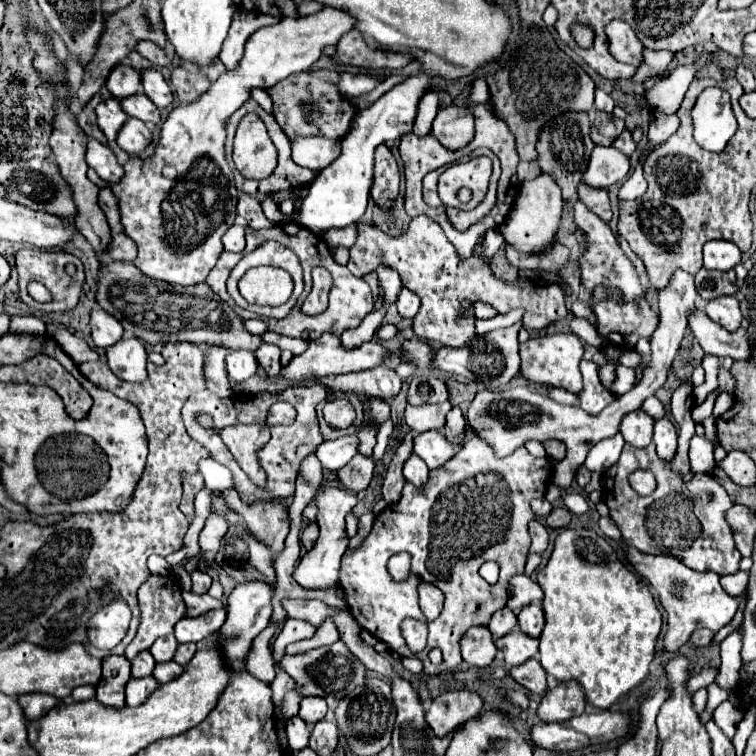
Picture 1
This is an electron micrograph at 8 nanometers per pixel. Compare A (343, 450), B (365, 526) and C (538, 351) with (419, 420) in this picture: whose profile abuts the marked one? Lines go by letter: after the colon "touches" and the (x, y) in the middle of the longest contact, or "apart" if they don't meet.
A: apart
B: apart
C: apart

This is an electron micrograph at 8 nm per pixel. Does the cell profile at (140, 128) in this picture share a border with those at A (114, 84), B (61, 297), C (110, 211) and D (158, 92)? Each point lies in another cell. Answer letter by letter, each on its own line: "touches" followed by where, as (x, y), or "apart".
A: apart
B: apart
C: apart
D: apart

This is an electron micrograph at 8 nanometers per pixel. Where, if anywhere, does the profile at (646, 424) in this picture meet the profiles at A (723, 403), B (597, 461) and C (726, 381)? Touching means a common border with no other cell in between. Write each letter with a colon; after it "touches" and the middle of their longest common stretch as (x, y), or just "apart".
A: apart
B: touches (622, 436)
C: apart

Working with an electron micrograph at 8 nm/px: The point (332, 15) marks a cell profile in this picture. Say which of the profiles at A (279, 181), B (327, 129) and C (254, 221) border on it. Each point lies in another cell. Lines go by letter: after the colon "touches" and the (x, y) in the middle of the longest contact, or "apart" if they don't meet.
A: touches (225, 131)
B: touches (287, 77)
C: touches (236, 204)

